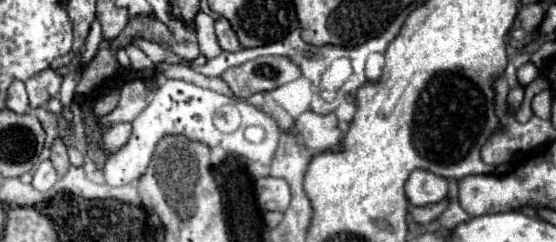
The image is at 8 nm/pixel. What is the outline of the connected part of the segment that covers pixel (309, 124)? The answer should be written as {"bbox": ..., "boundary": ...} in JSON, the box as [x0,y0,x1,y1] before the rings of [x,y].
{"bbox":[295,110,343,152],"boundary":[[[305,110],[301,116],[297,116],[295,130],[303,144],[311,150],[325,152],[341,148],[343,134],[337,128],[337,116],[333,112],[323,116],[313,110]]]}

